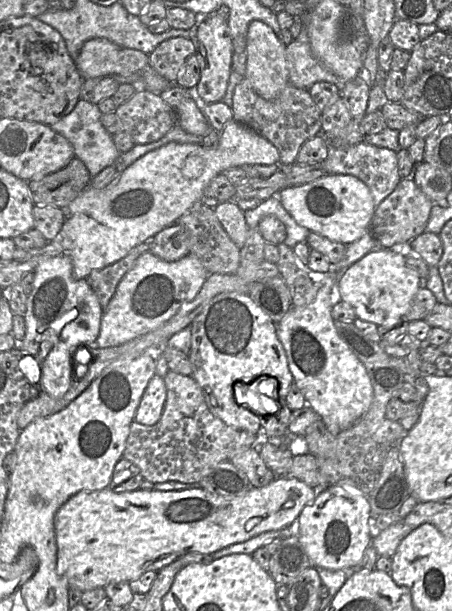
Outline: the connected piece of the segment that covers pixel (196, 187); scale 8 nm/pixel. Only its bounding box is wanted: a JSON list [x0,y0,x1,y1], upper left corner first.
[61,119,279,279]

